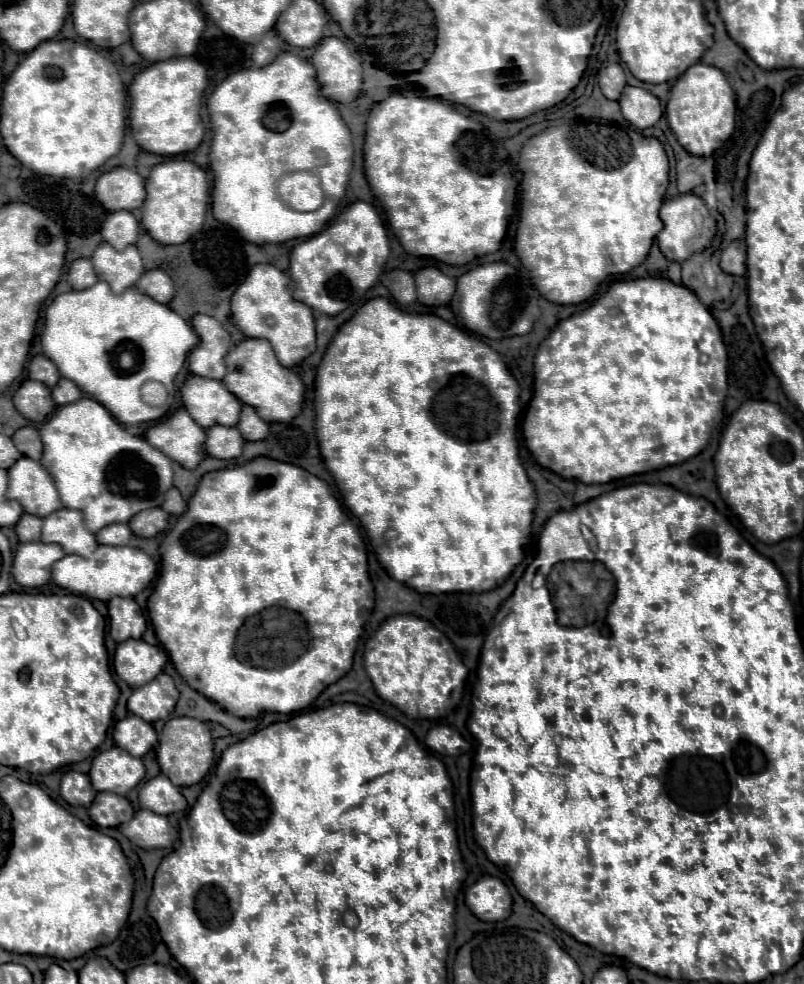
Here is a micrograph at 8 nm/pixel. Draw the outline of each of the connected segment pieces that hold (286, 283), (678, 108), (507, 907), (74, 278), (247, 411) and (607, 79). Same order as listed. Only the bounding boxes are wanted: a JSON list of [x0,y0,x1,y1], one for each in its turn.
[[231,264,315,368],[667,62,735,156],[465,876,511,922],[67,258,97,290],[237,406,269,440],[599,64,625,100]]

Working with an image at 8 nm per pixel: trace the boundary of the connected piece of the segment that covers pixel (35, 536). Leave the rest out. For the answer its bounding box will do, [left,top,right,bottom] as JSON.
[15,514,41,542]

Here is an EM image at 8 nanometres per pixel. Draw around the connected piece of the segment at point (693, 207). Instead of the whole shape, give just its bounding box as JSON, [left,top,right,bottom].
[657,194,715,262]

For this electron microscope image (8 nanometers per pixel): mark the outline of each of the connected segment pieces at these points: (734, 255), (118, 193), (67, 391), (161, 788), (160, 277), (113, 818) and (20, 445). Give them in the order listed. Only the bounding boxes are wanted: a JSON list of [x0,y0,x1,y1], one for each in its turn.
[[721,240,745,274],[95,168,145,212],[53,378,83,406],[139,774,187,816],[135,270,173,304],[89,792,133,828],[13,426,41,460]]

